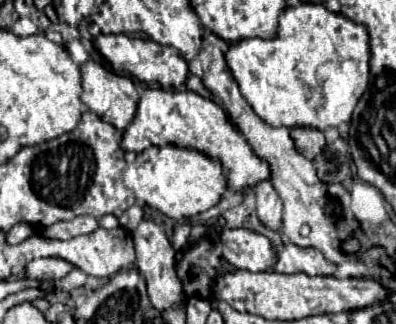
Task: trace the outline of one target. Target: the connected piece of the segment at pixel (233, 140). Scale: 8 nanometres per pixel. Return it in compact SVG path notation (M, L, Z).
M146 89L140 97L138 111L134 121L128 125L122 137L122 149L140 153L152 145L158 145L158 139L184 149L200 151L222 163L224 177L228 187L244 191L248 187L258 185L258 181L266 181L270 177L270 165L262 161L244 135L236 129L236 125L228 119L224 109L210 99L200 97L194 91L162 91L162 89Z

